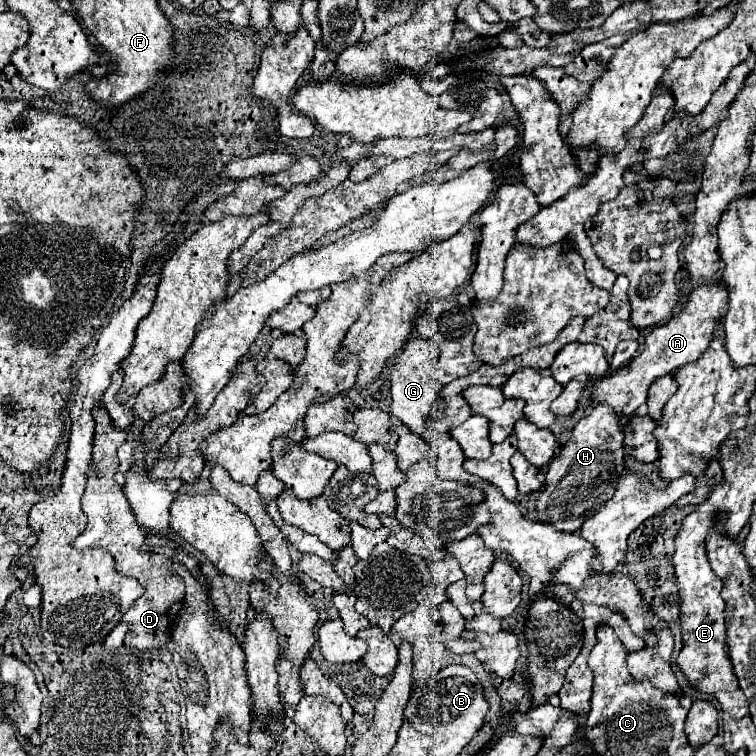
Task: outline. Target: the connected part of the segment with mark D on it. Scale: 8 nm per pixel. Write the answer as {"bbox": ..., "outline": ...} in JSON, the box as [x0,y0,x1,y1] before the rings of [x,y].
{"bbox":[73,406,185,652],"outline":[[[97,406],[93,412],[95,418],[95,438],[93,438],[93,460],[91,460],[91,472],[87,478],[87,488],[83,492],[83,512],[87,516],[87,528],[81,536],[73,540],[73,546],[79,548],[103,548],[115,558],[117,572],[135,578],[145,588],[145,594],[131,604],[131,608],[123,614],[121,622],[129,626],[125,634],[125,646],[149,652],[149,650],[161,650],[171,642],[171,628],[177,620],[179,610],[183,608],[183,596],[185,596],[185,582],[169,572],[169,558],[167,556],[153,556],[143,542],[145,534],[139,530],[139,524],[135,522],[135,516],[131,516],[131,506],[127,506],[127,498],[123,498],[121,486],[115,482],[117,472],[117,448],[125,442],[127,432],[115,430],[107,410],[103,406]]]}

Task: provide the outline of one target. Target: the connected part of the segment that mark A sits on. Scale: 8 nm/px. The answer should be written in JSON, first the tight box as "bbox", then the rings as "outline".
{"bbox":[589,280,727,418],"outline":[[[723,280],[711,284],[699,284],[697,288],[691,290],[687,302],[683,302],[683,308],[675,312],[667,324],[661,324],[649,332],[643,348],[627,366],[615,370],[613,374],[593,384],[589,400],[611,406],[615,414],[619,414],[621,418],[631,418],[635,410],[647,400],[649,384],[655,378],[697,360],[707,350],[707,344],[713,338],[713,332],[721,324],[725,314],[727,314],[727,284]]]}

